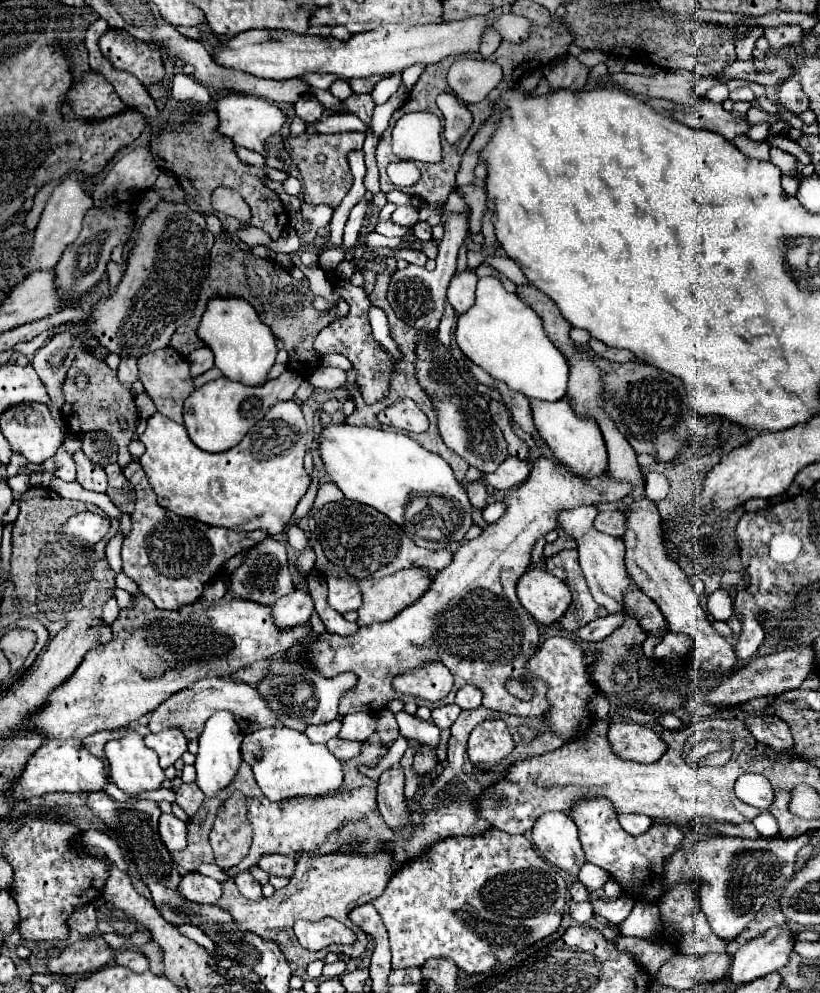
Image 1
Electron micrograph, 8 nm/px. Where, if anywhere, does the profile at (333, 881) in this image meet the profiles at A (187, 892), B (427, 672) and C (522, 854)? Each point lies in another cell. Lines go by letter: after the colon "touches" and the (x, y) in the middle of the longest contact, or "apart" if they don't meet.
A: touches (221, 892)
B: apart
C: touches (384, 888)

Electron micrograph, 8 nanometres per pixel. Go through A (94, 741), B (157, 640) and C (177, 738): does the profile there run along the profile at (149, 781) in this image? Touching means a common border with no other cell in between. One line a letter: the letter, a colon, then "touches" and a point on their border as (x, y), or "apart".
A: touches (104, 746)
B: touches (122, 727)
C: touches (155, 752)

